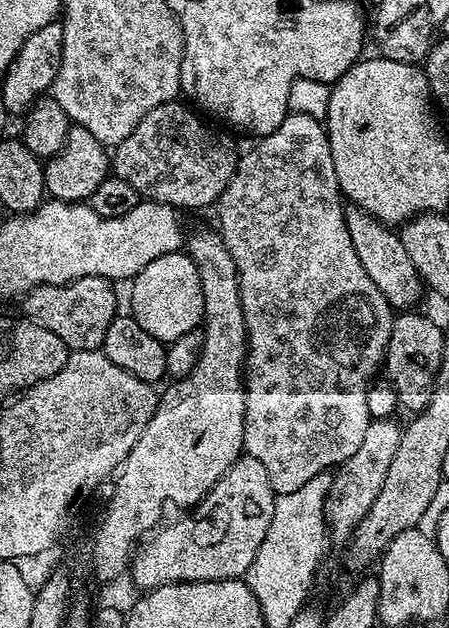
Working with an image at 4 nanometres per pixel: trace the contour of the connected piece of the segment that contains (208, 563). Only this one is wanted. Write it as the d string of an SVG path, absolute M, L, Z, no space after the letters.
M241 456L228 471L210 488L210 492L191 511L189 518L180 518L173 526L161 525L147 540L141 541L132 555L130 575L141 591L147 592L175 582L217 582L227 578L239 579L250 568L262 548L262 539L266 537L266 528L274 516L276 491L266 476L266 468L258 460Z

